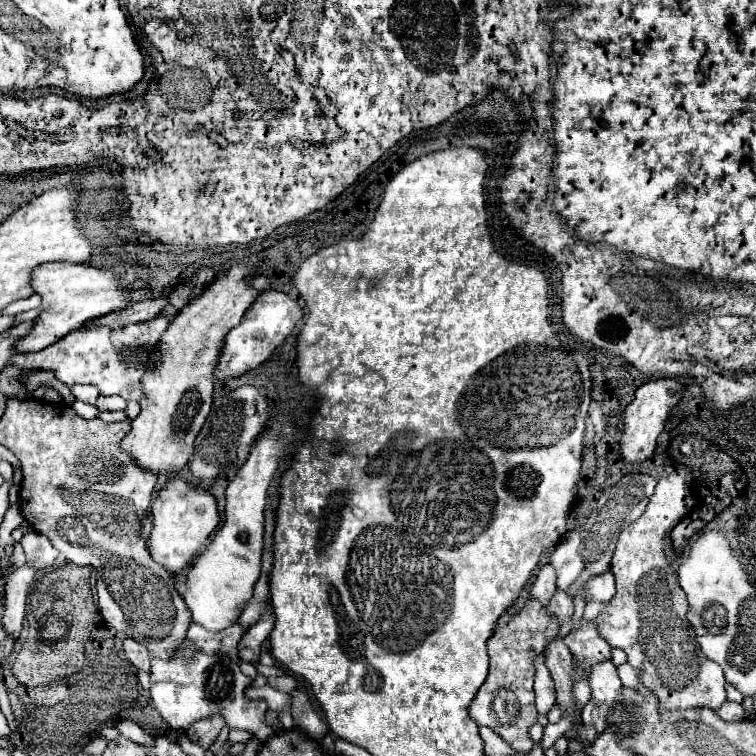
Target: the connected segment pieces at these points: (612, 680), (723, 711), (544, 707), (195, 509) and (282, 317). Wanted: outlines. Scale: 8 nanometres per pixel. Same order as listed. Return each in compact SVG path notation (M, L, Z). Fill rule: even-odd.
M601 661L591 667L589 673L591 699L581 711L581 721L585 725L593 725L599 733L607 729L607 719L613 707L617 707L621 699L621 681L617 669L611 661Z
M729 701L721 709L717 709L717 715L723 717L725 721L741 721L743 713L745 713L745 709L741 703L729 703Z
M543 655L535 657L535 695L537 695L537 711L547 715L547 711L555 703L555 683L545 667Z
M171 479L155 499L153 507L153 529L147 541L151 557L163 565L169 573L181 573L207 545L209 535L219 525L221 517L217 513L215 497L203 489L187 485L183 479Z
M275 289L263 291L253 301L253 305L245 311L241 323L225 335L225 347L223 347L223 353L219 357L215 375L221 381L231 379L231 377L239 377L245 371L267 361L271 357L273 349L285 341L285 337L295 329L295 325L299 323L301 317L303 317L303 311L301 311L299 303L295 299L291 299L287 293L275 291Z

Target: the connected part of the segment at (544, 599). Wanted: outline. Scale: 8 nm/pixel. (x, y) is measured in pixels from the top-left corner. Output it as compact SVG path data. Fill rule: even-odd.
M545 565L539 569L535 583L531 585L531 597L539 599L541 603L549 603L551 595L557 589L557 571L553 565Z

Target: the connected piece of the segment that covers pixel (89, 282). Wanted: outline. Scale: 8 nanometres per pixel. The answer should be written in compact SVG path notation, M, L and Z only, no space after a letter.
M43 263L35 267L31 277L31 287L35 293L41 295L43 313L35 319L35 327L31 329L31 335L19 343L19 351L41 351L43 347L53 345L55 341L63 339L67 333L83 327L87 321L93 321L97 317L121 311L131 305L129 293L119 285L117 277L109 269L83 265L83 263Z

